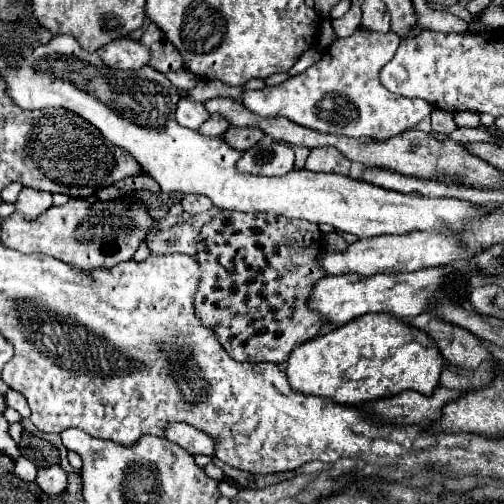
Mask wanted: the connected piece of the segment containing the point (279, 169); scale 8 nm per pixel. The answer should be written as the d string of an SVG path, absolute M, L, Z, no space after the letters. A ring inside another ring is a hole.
M264 135L260 143L244 151L242 157L236 161L238 173L278 177L290 173L292 169L294 169L294 151L284 143L268 139L268 135Z

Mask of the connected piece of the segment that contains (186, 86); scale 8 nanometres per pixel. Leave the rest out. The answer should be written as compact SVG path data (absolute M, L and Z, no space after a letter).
M182 67L180 71L168 73L166 77L170 79L170 83L172 83L172 85L176 85L178 89L184 89L184 91L190 91L190 89L194 89L194 87L200 83L200 77L198 77L198 75L194 75L192 71L184 69L184 67Z

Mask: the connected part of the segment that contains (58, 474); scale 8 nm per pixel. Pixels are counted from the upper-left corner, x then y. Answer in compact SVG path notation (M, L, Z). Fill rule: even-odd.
M58 463L40 467L36 475L36 483L40 485L40 489L44 489L44 493L60 495L66 489L66 471Z

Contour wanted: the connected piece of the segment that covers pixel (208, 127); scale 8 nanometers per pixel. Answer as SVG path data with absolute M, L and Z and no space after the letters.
M210 115L210 119L202 123L198 133L206 135L206 137L220 137L228 127L230 127L230 123L226 119L220 119L220 115Z

